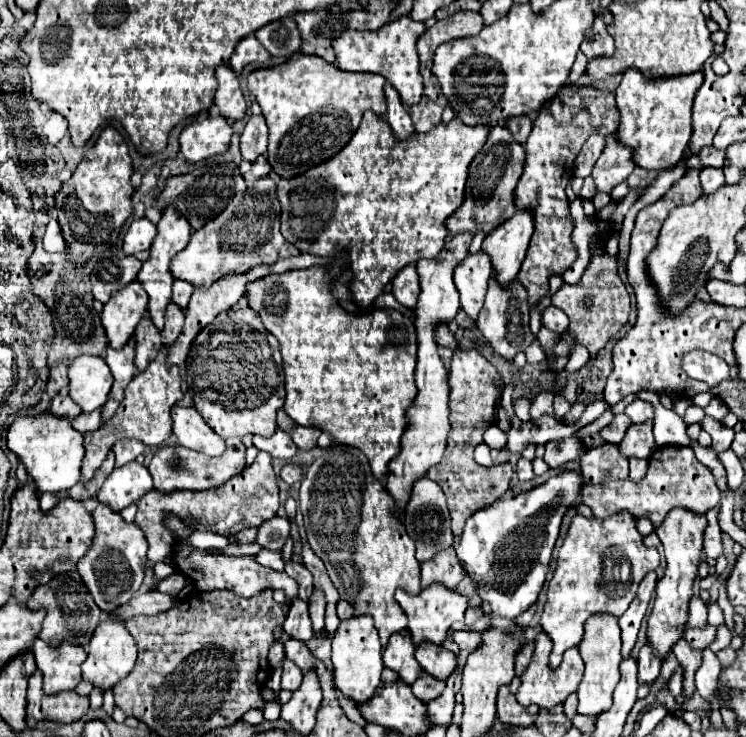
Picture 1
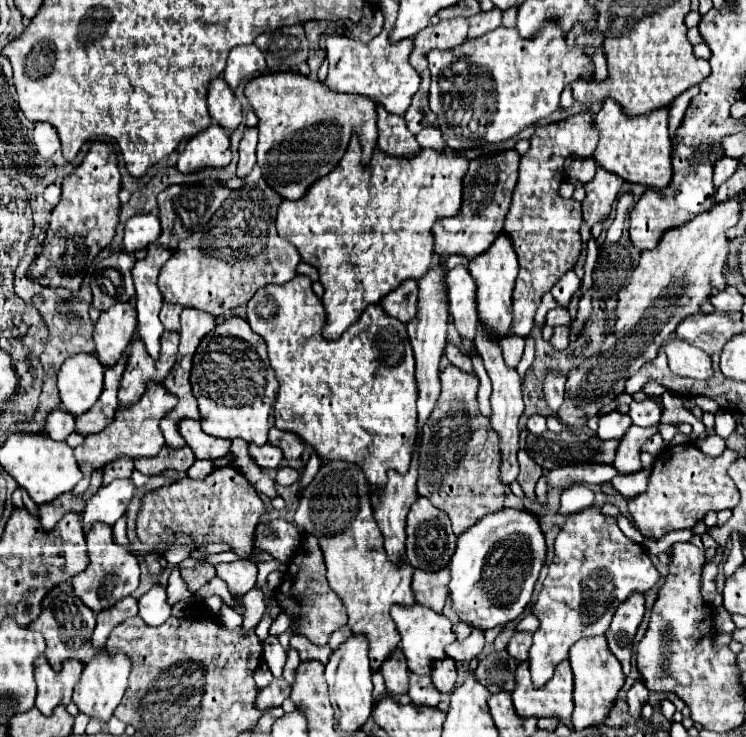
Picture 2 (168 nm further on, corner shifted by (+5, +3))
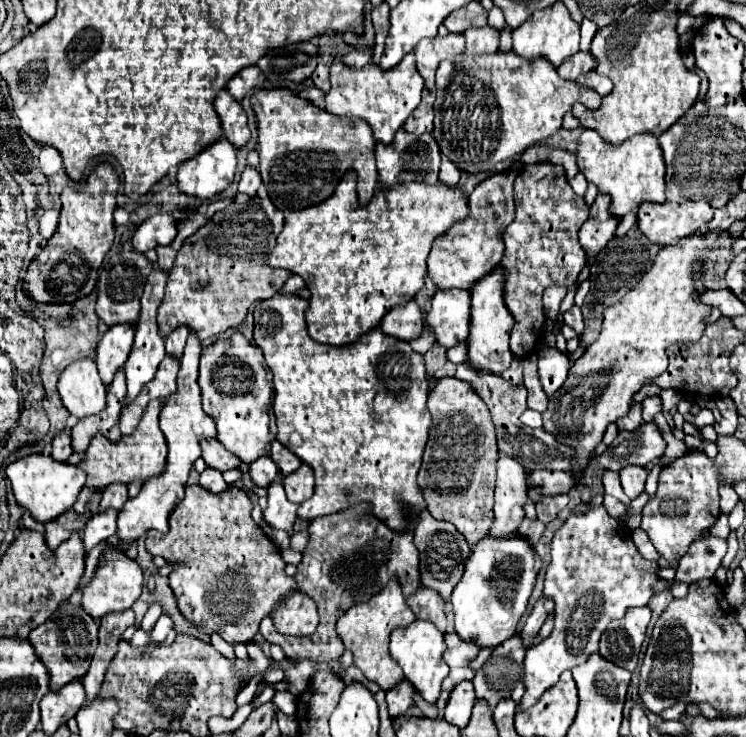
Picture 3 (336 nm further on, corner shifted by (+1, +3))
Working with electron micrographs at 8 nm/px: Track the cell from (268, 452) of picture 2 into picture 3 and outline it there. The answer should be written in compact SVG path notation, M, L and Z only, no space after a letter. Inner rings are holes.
M269 455L257 459L255 463L249 465L251 479L253 479L255 485L259 485L259 487L265 487L265 485L273 483L273 481L277 479L277 471L279 471L279 469L277 469L275 461L273 461Z

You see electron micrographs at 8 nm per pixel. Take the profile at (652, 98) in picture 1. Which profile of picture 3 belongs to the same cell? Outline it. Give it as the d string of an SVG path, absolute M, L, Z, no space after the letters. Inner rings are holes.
M585 129L577 145L577 165L587 181L599 187L599 193L611 195L611 211L619 219L637 209L643 201L661 203L665 199L665 161L657 135L647 131L619 145L605 141L595 129Z

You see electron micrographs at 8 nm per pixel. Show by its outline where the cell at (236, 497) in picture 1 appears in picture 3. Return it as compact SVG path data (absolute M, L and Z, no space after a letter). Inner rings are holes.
M187 485L183 501L179 501L169 515L167 535L149 529L145 535L145 547L151 555L161 555L167 561L177 563L177 567L169 573L169 585L175 591L181 613L205 635L219 633L229 643L245 643L255 637L265 615L273 615L275 627L283 635L311 635L319 623L317 605L307 595L295 591L293 579L283 573L285 561L281 559L277 545L251 519L251 509L253 503L249 495L239 487L227 487L221 493L211 493L201 485Z

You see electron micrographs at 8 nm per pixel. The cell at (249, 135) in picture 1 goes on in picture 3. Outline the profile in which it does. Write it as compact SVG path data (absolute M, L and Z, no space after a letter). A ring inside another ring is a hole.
M247 165L245 171L241 173L241 181L239 181L239 193L247 195L247 197L255 197L257 191L261 187L261 175L255 167Z

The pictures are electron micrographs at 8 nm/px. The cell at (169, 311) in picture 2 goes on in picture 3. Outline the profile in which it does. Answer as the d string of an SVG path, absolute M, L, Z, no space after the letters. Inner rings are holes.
M187 325L175 327L175 329L167 335L167 341L165 341L167 353L171 353L171 355L175 355L175 357L181 357L181 351L183 351L183 347L185 347L187 335L189 335L189 327L187 327Z

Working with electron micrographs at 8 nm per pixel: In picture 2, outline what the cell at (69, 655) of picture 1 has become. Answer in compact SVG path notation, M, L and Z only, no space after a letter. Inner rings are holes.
M45 657L37 659L35 665L35 683L37 683L37 699L35 707L49 717L57 705L69 705L77 679L81 677L83 665L75 659L63 663L63 669L57 673L51 669Z

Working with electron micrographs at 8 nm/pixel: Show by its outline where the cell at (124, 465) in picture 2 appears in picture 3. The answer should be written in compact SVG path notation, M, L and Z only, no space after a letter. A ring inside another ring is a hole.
M111 483L109 487L103 489L103 499L101 499L99 511L105 511L105 507L117 507L117 509L121 509L127 499L129 499L127 485L125 483Z

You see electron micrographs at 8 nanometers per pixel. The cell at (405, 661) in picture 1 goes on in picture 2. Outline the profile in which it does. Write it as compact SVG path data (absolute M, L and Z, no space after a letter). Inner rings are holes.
M397 649L383 665L381 665L381 675L387 685L387 693L391 695L403 695L409 689L409 669L405 663L405 657Z

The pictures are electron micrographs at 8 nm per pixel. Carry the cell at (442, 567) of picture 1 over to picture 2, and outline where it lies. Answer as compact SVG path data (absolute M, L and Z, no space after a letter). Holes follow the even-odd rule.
M449 567L441 569L441 571L413 571L413 595L415 595L415 603L421 603L437 613L441 613L445 599L449 595L447 589L449 583Z

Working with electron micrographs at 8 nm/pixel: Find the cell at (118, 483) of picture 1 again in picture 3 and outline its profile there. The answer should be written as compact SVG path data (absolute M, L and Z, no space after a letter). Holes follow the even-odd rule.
M107 509L105 513L95 513L87 521L85 529L81 531L85 551L93 549L101 541L105 541L105 539L109 539L111 535L117 533L117 515L119 515L117 509Z

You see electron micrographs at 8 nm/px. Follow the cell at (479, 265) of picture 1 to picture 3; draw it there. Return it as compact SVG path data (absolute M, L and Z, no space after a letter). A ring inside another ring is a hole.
M439 289L431 301L427 323L435 331L437 343L453 347L469 335L471 295L465 289Z

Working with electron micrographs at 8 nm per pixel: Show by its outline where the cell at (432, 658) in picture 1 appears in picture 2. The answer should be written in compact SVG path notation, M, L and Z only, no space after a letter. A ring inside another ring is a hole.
M453 659L437 661L437 663L433 665L431 679L433 679L435 687L439 689L439 693L449 693L449 691L453 691L455 685L457 685L457 667L455 667L455 661L453 661Z

